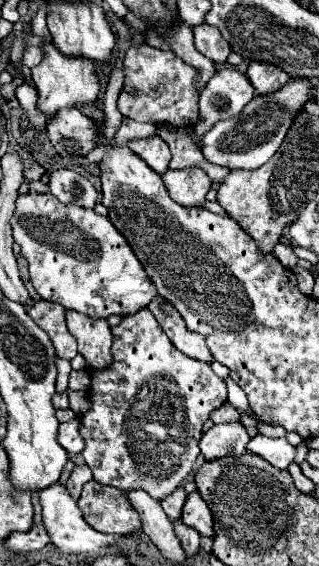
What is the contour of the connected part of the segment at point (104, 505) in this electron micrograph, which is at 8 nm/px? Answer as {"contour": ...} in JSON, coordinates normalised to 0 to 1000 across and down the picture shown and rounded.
{"contour":[[[276,850],[245,885],[270,920],[313,942],[401,945],[439,935],[439,913],[408,892],[408,882],[376,864]]]}

